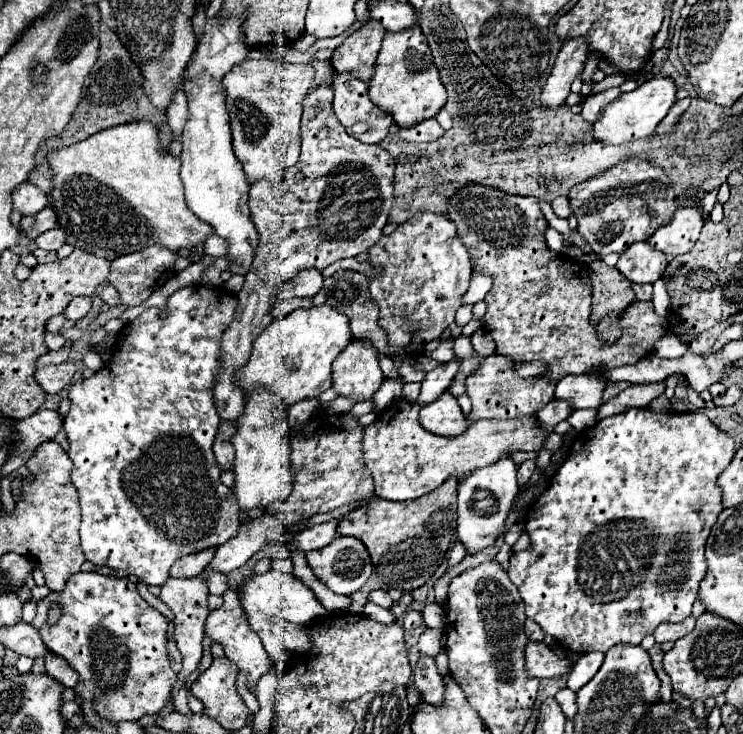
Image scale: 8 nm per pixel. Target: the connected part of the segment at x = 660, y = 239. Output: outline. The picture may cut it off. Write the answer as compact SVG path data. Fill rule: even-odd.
M697 206L679 208L675 212L675 218L667 226L661 226L647 242L665 254L681 256L693 250L701 228L703 228L701 208Z

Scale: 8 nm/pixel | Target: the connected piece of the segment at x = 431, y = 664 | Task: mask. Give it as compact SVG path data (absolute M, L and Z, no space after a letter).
M419 654L413 674L415 674L415 684L419 688L421 700L429 700L431 704L439 704L443 700L445 686L443 686L441 674L437 672L435 658L427 656L427 654Z

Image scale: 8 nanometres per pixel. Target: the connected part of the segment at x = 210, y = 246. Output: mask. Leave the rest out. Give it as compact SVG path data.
M215 234L211 238L207 238L207 242L203 244L203 254L211 256L211 258L219 258L227 254L227 246L223 246L223 238L215 238Z

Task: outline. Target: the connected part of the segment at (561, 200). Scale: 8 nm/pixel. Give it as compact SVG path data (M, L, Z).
M559 196L555 198L555 202L551 204L553 212L559 216L559 218L569 218L571 216L571 206L569 206L569 200L565 196Z

